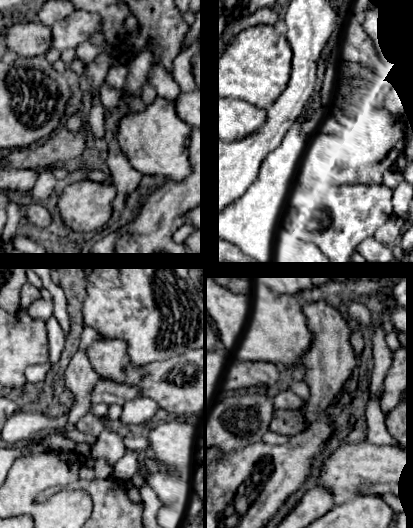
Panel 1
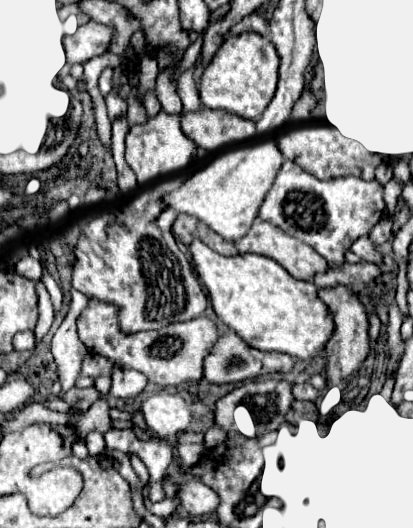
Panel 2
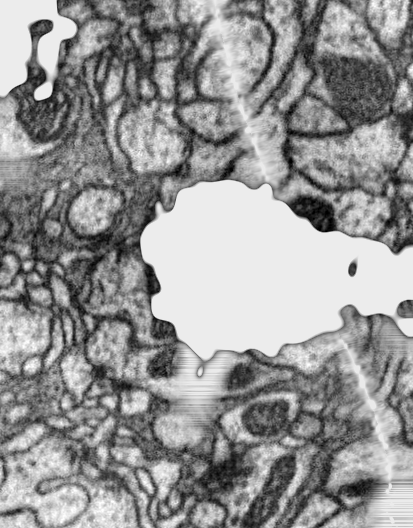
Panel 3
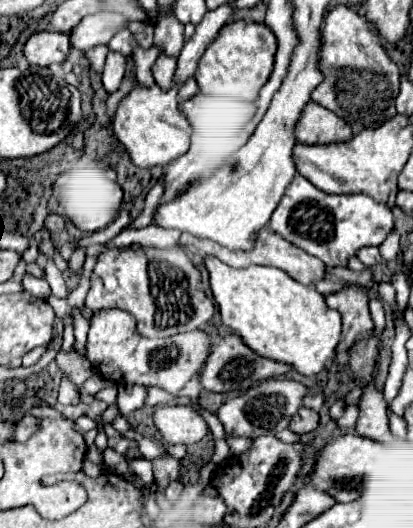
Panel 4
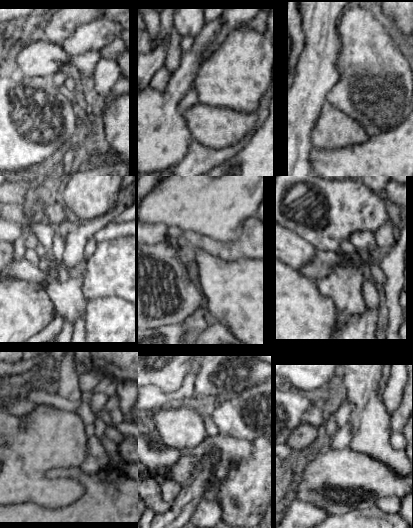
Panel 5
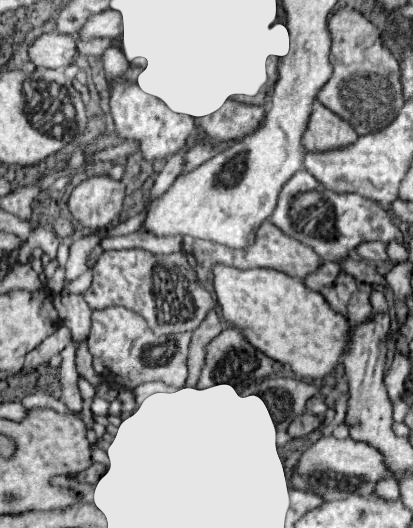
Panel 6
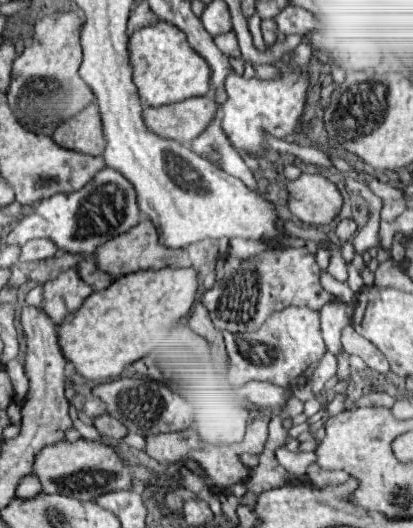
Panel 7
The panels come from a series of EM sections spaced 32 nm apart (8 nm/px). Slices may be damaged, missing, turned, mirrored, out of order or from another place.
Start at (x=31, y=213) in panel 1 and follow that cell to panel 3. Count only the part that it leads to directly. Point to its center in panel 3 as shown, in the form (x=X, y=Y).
(x=52, y=228)

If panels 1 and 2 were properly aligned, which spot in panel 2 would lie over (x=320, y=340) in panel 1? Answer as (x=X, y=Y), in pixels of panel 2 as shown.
(x=336, y=331)

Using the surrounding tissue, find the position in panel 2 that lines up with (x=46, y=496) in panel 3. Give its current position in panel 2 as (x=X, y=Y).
(x=40, y=481)

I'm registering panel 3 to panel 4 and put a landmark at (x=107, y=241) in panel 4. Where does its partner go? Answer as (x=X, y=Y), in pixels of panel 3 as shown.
(x=109, y=247)

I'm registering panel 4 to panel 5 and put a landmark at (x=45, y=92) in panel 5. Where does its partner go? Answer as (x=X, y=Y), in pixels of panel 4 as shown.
(x=54, y=83)

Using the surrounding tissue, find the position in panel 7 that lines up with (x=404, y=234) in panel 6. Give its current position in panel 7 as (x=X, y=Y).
(x=8, y=234)

